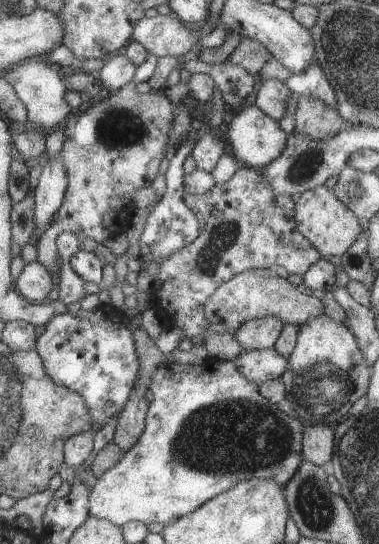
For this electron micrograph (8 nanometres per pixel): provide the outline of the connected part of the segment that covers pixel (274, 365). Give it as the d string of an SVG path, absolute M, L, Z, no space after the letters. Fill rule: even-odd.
M273 347L263 350L243 350L232 363L235 363L239 373L247 381L255 384L280 378L287 369L287 359L276 353Z

